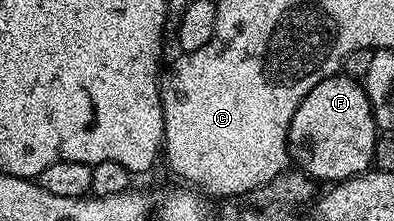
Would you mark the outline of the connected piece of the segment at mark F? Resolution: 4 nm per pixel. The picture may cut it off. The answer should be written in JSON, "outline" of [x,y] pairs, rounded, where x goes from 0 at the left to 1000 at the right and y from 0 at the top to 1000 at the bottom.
{"outline":[[[853,330],[830,357],[817,357],[764,457],[754,511],[744,511],[739,579],[728,606],[734,701],[746,751],[772,792],[802,814],[822,810],[830,837],[868,828],[916,792],[934,769],[952,729],[952,638],[957,579],[952,534],[937,475],[931,407],[909,357],[891,357],[876,335]]]}

